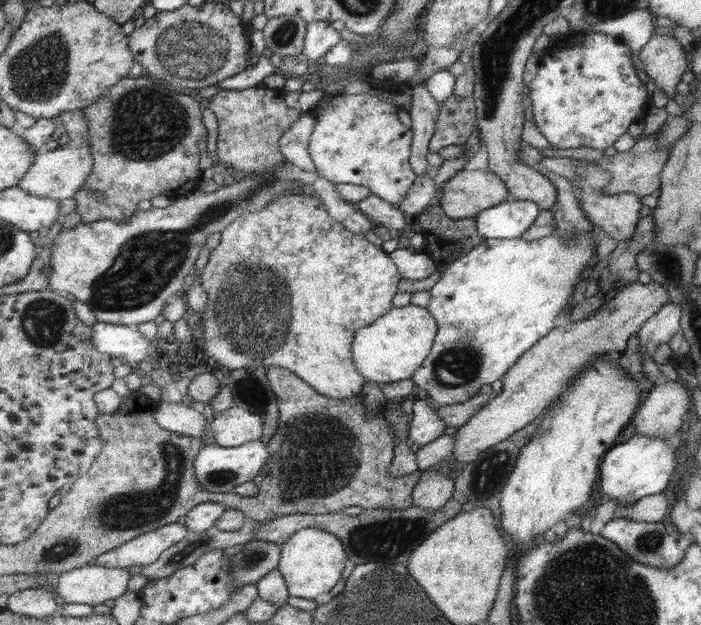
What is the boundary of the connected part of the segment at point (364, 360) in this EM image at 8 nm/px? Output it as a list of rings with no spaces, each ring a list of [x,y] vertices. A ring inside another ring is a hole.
[[[412,303],[404,307],[394,307],[376,319],[374,324],[356,332],[352,345],[354,366],[366,381],[377,382],[380,386],[410,379],[426,358],[429,358],[437,334],[437,321],[427,308]]]

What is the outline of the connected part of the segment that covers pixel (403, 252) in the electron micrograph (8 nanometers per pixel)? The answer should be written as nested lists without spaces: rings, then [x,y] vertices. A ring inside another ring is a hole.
[[[410,248],[395,249],[390,253],[394,264],[398,267],[401,279],[420,280],[428,278],[434,270],[436,263],[426,252],[418,252]]]

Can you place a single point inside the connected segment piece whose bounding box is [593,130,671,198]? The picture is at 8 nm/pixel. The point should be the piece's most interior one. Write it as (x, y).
(637, 171)

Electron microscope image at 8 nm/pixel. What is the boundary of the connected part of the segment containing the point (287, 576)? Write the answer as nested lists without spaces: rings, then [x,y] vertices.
[[[303,528],[280,546],[279,566],[289,596],[306,600],[315,600],[318,594],[329,593],[342,578],[342,570],[349,560],[345,552],[344,542],[333,533],[324,532],[320,528]]]

